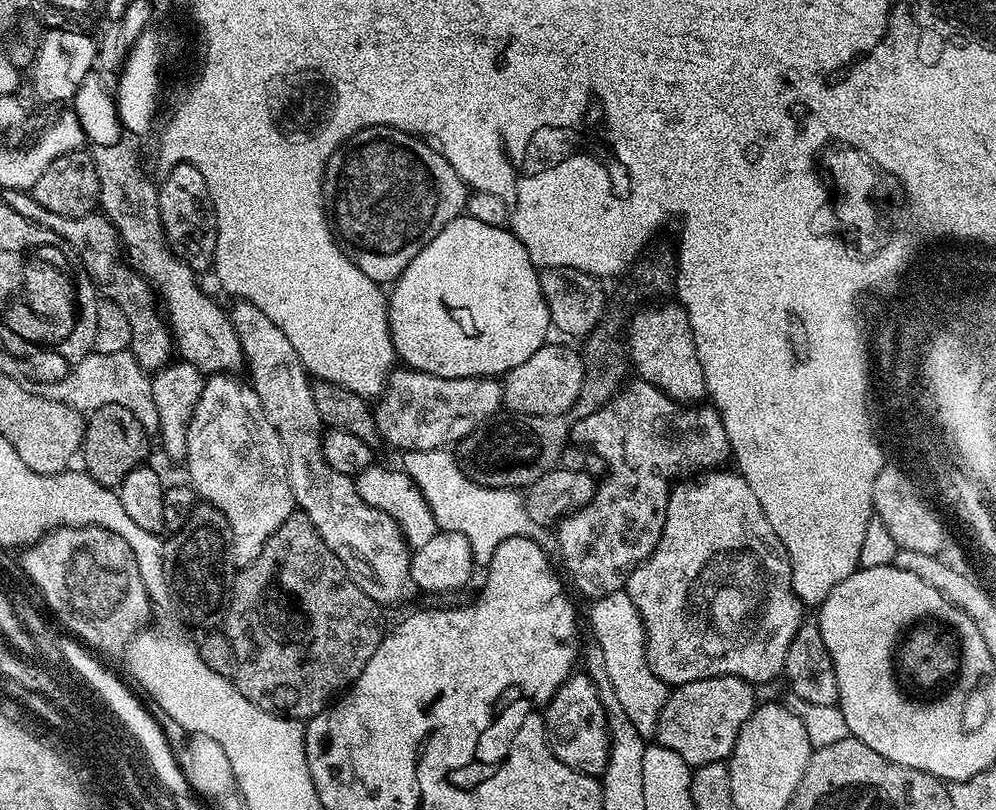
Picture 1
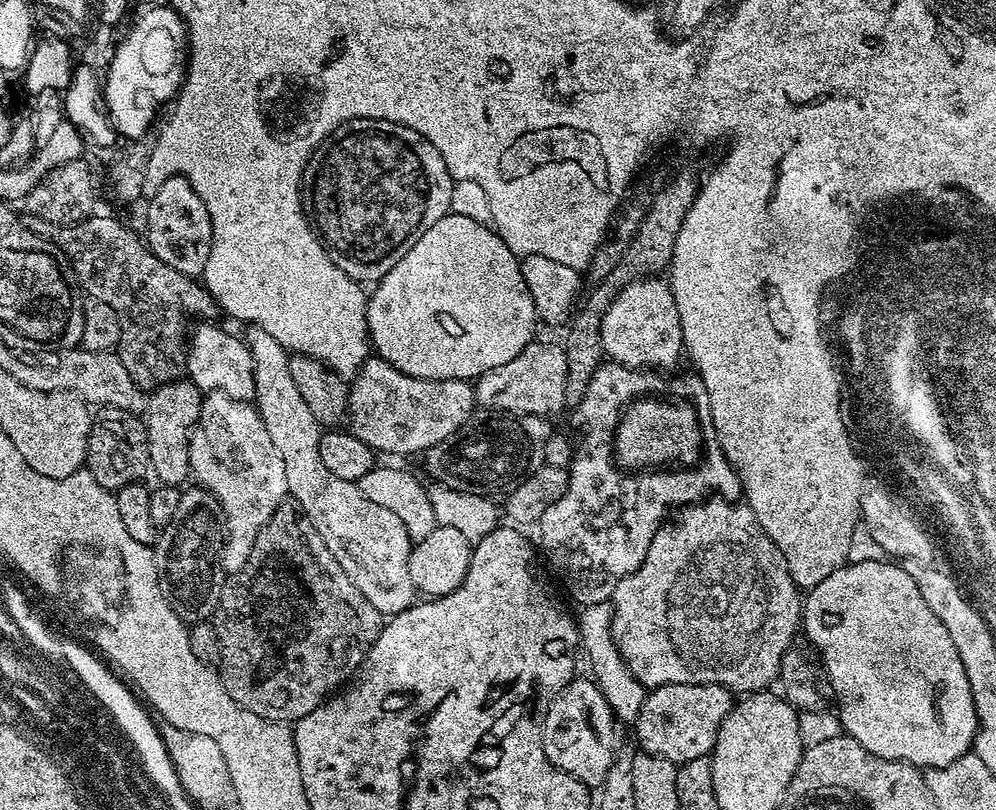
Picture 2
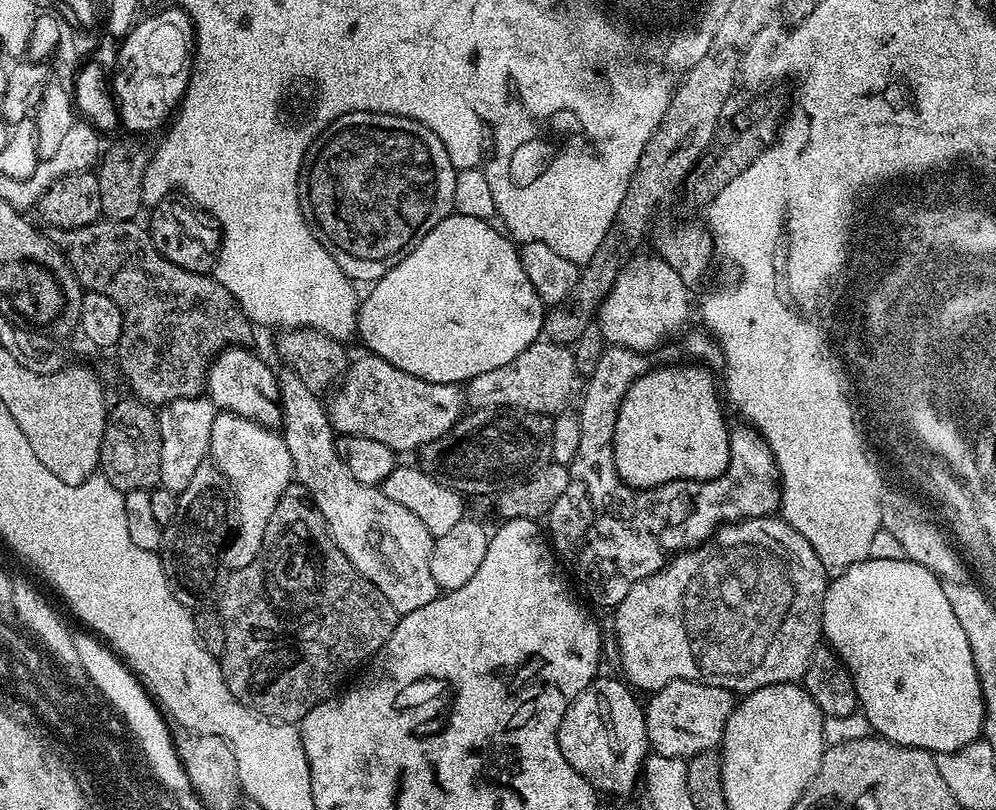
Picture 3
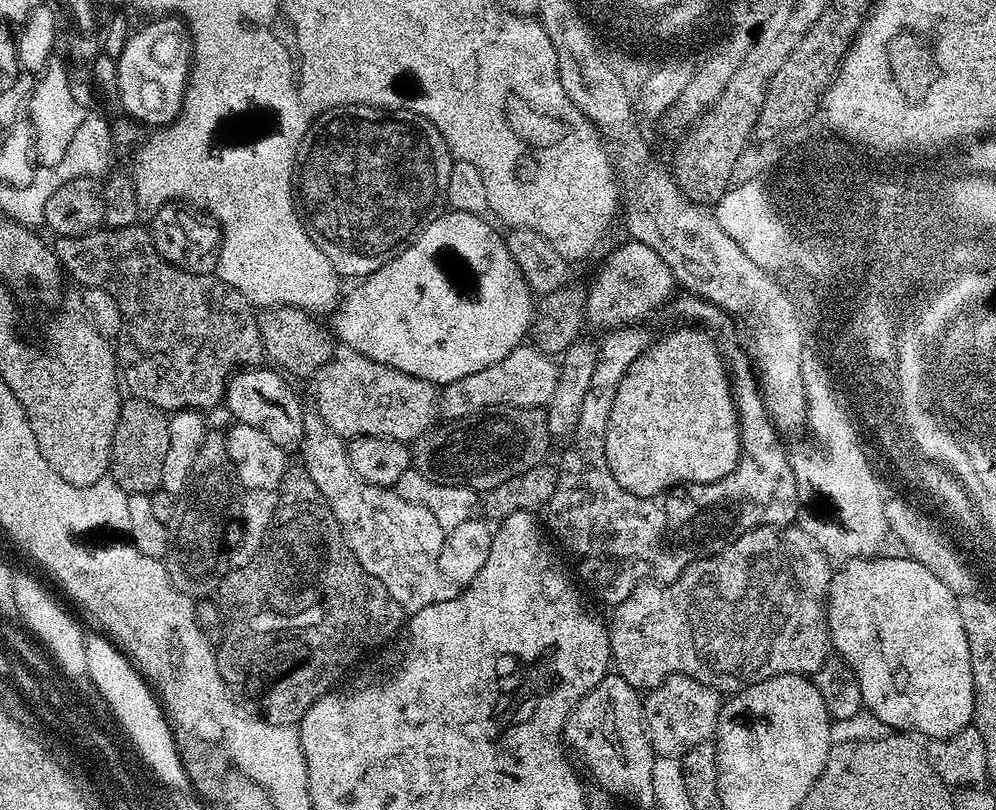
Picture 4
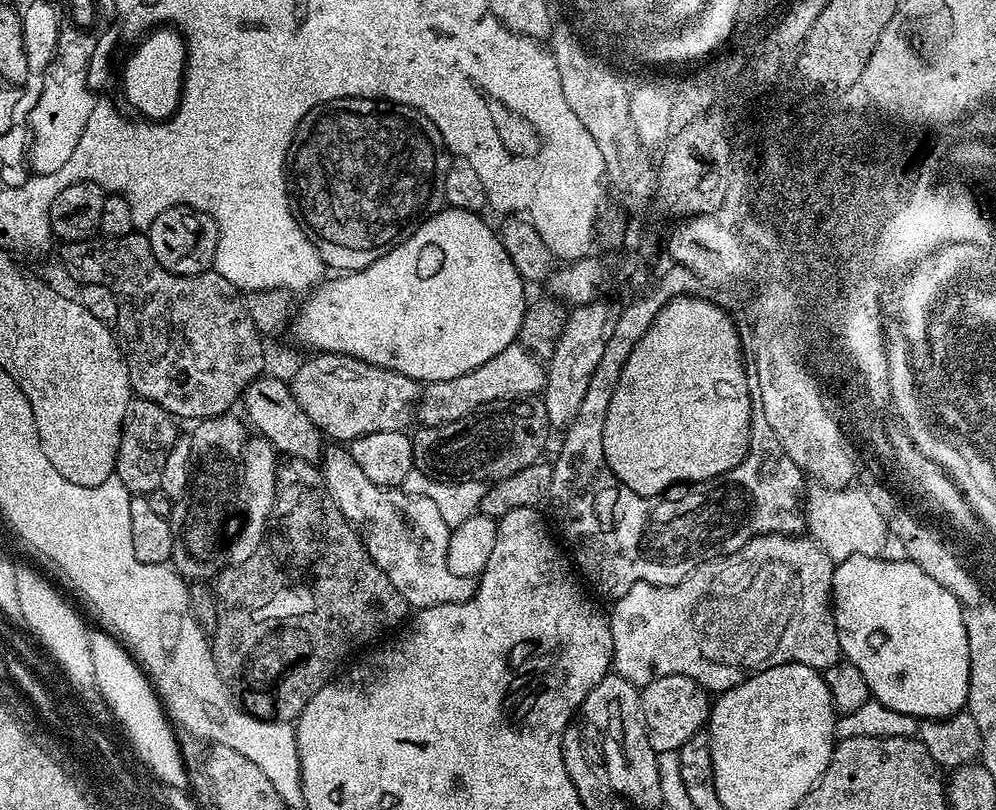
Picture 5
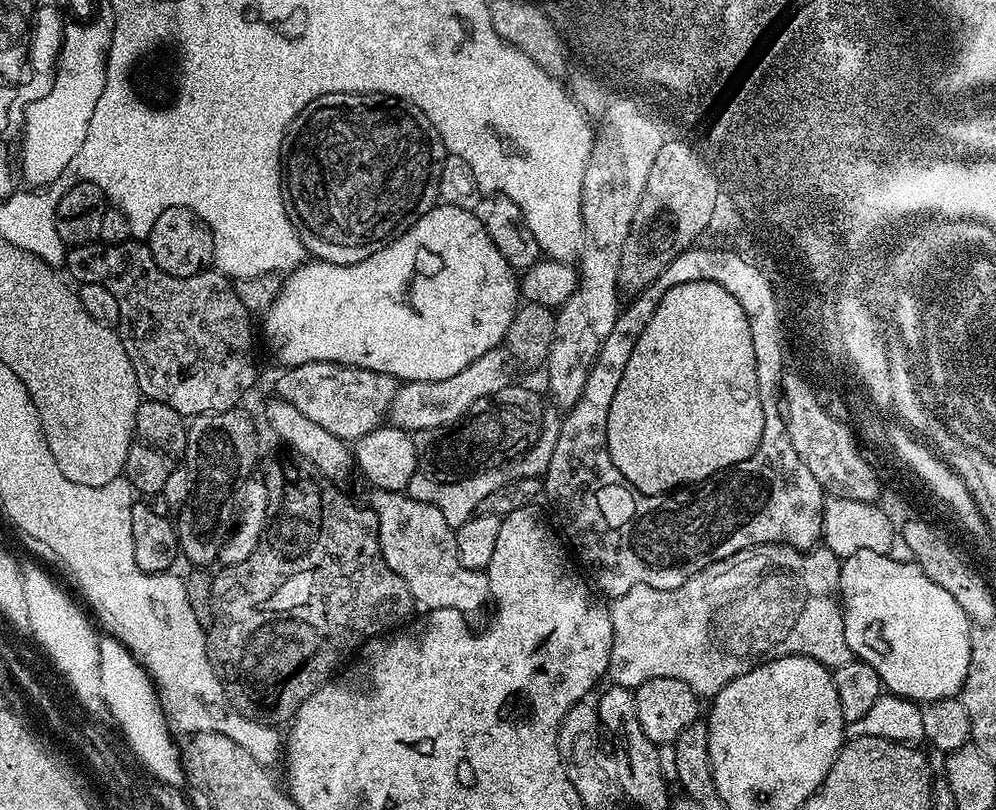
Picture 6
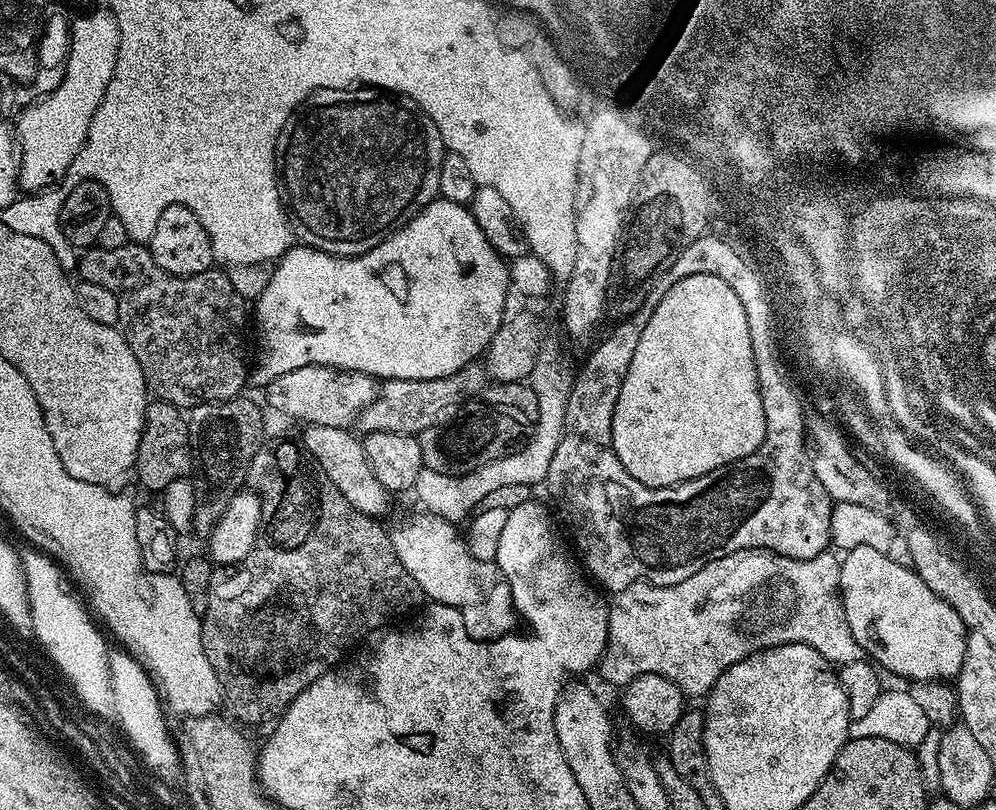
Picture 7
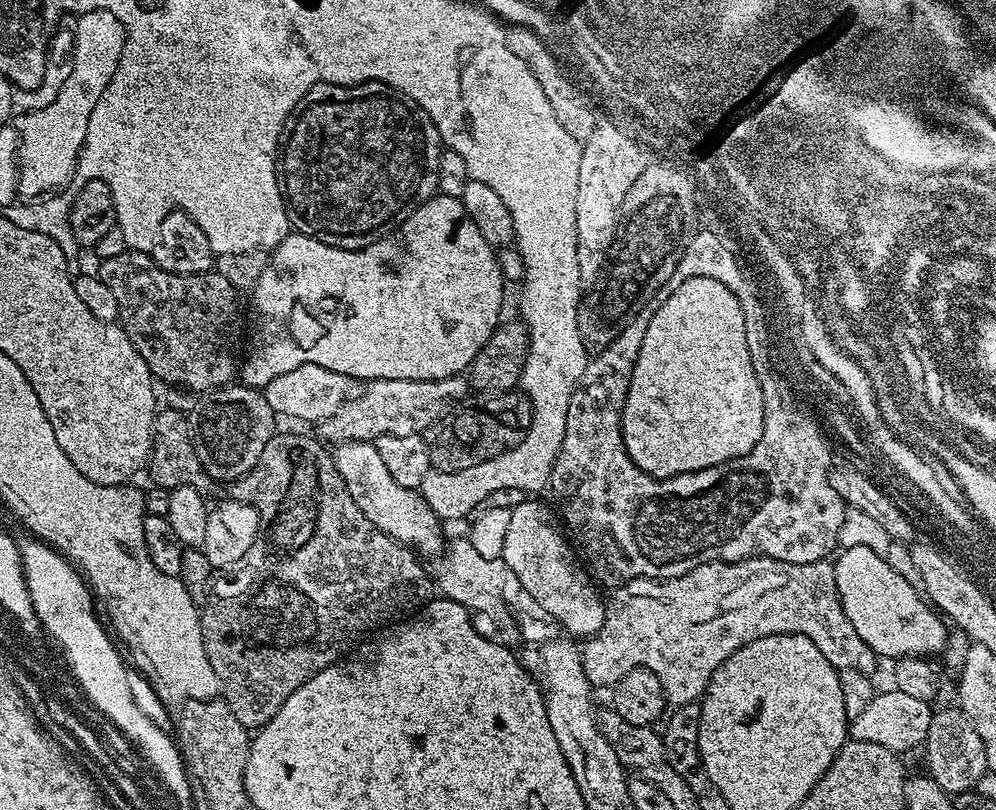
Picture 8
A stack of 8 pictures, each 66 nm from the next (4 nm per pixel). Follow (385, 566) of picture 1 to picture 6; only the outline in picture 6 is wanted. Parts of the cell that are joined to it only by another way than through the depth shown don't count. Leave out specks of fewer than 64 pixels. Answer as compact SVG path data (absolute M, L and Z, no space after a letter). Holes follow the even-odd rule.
M379 490L371 493L371 507L378 518L378 535L380 535L380 553L384 555L384 561L406 582L413 601L420 604L424 610L445 608L446 610L458 610L461 614L473 614L484 603L489 603L488 573L479 568L467 568L462 566L456 549L456 534L448 525L446 518L442 518L442 510L438 510L432 504L418 502L414 497L404 492L382 492Z

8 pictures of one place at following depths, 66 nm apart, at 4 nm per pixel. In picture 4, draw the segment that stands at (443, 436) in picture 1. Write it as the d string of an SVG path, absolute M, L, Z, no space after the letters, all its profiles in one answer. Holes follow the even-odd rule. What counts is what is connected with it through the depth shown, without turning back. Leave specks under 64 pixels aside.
M351 350L343 354L345 356L333 355L310 378L311 407L334 434L345 438L381 436L411 442L437 423L437 385L382 366Z

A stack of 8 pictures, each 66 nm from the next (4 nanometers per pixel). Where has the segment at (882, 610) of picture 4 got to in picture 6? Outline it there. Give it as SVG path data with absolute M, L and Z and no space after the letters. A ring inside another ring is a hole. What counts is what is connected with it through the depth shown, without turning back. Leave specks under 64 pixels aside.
M858 550L858 554L843 557L838 596L842 601L846 642L853 657L869 664L891 695L925 705L963 693L970 666L973 621L938 582L926 578L916 563L898 562L893 556L874 550Z

